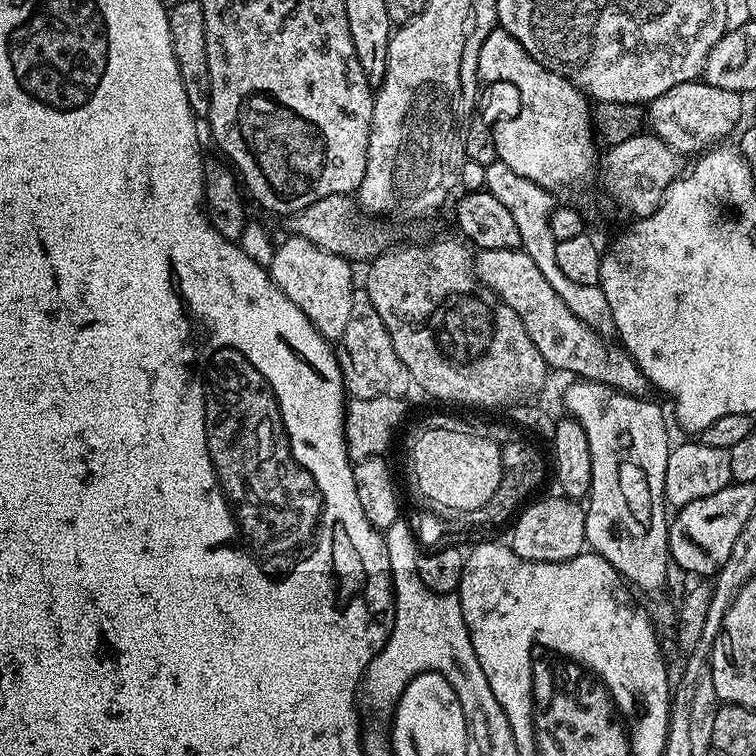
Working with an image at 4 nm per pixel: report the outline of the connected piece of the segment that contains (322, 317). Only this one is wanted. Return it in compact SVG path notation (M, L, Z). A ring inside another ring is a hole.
M292 234L289 240L276 244L276 253L270 265L270 275L282 294L310 318L310 322L329 342L339 341L346 322L350 322L352 305L352 268L353 265L344 257L326 252L306 238Z

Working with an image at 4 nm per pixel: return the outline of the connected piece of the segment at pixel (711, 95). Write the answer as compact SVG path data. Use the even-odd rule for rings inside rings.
M700 80L682 82L682 86L674 86L674 90L666 90L666 94L650 101L646 108L646 124L653 135L674 151L680 153L684 148L691 148L696 154L737 131L736 123L744 112L740 100L743 100L741 93L734 90L722 90Z

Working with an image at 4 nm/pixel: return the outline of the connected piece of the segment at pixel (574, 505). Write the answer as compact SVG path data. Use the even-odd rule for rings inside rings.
M555 495L549 500L533 499L515 517L514 523L511 525L513 528L510 547L514 550L514 554L518 554L518 558L526 558L530 562L562 562L579 556L581 552L585 551L585 505L567 499L563 495Z

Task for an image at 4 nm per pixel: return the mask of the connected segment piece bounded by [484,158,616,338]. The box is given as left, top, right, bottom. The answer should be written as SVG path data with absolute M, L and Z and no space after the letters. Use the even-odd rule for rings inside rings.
M499 160L487 165L485 170L484 188L510 210L510 215L514 217L514 222L518 226L520 235L520 248L530 254L530 259L538 265L538 270L542 273L546 282L554 286L558 298L570 306L570 310L582 322L586 322L588 328L599 332L601 336L608 338L616 331L614 318L610 310L610 302L606 302L606 294L602 294L599 284L594 286L582 286L579 282L570 282L566 274L562 274L561 267L558 266L558 258L554 258L557 240L550 230L550 218L552 217L553 208L557 207L558 200L555 200L553 193L547 188L538 186L530 182L530 178L522 178L522 174L514 174L506 162Z

